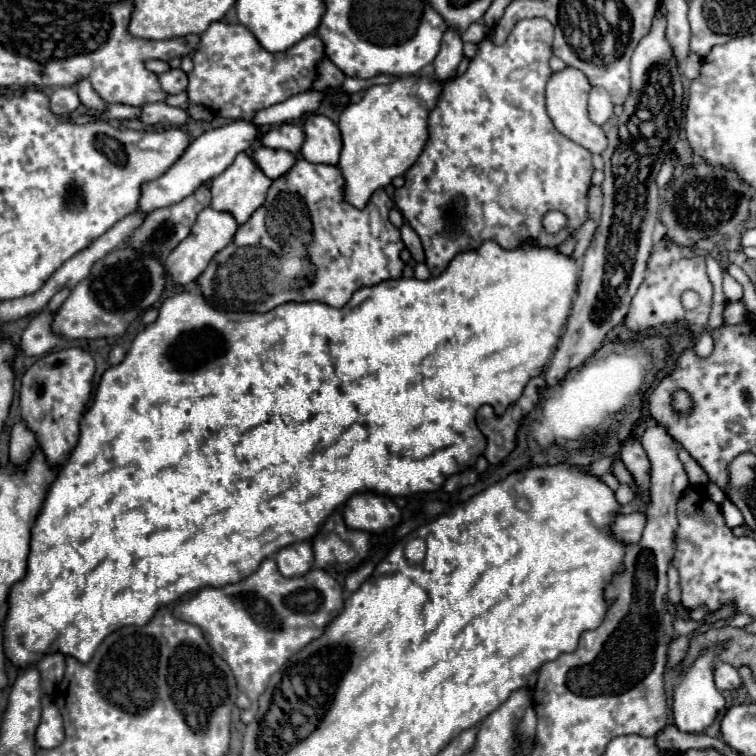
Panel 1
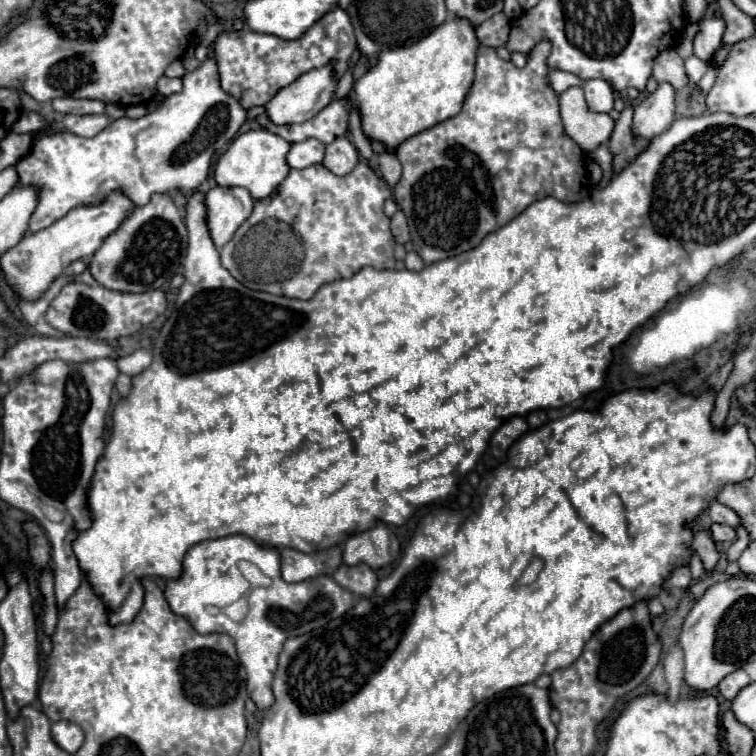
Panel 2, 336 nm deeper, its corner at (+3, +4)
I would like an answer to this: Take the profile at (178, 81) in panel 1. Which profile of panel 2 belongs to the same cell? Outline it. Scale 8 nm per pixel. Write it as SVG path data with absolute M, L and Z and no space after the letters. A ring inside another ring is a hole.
M161 76L161 80L157 82L157 92L161 96L171 96L175 92L181 92L183 90L183 82L181 78L167 78L167 76Z

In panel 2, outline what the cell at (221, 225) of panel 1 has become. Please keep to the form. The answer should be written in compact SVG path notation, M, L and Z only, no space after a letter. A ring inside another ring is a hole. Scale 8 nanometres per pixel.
M215 186L205 194L207 228L217 248L223 248L235 230L251 216L253 198L245 188Z

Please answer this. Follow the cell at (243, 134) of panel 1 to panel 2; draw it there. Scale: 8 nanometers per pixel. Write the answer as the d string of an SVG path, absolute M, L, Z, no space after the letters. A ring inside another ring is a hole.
M331 64L309 70L293 84L281 88L281 92L265 104L265 114L277 126L305 122L331 102L335 86L337 82L333 80Z

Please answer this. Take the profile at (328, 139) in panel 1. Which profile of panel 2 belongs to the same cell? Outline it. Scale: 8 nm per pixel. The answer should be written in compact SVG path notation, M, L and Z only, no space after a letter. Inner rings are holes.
M339 136L331 144L327 144L323 166L337 176L345 176L355 168L357 160L359 160L357 148L345 136Z

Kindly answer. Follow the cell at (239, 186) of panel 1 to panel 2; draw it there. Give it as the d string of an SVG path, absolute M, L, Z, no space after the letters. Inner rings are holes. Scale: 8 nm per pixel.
M257 128L257 130L243 132L229 144L227 152L219 158L215 166L215 180L223 188L233 188L233 186L247 188L253 200L267 198L277 190L277 186L289 174L289 166L285 162L285 154L289 148L291 148L289 142L271 134L269 130Z

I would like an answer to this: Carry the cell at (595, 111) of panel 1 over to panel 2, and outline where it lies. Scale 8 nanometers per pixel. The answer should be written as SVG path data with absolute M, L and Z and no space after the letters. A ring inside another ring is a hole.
M587 80L583 84L587 106L593 112L611 112L613 110L613 92L605 80Z

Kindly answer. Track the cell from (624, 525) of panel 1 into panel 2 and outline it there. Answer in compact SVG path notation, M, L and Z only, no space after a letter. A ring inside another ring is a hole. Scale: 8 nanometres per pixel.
M711 524L709 526L711 534L713 534L713 540L715 542L725 542L725 540L735 540L735 530L731 526L723 526L723 524Z

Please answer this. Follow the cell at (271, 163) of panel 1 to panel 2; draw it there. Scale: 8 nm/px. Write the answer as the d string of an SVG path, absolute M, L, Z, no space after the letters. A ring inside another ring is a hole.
M315 138L291 144L291 150L287 152L287 164L289 168L307 168L311 164L319 164L325 154L325 144L321 150L321 142Z

